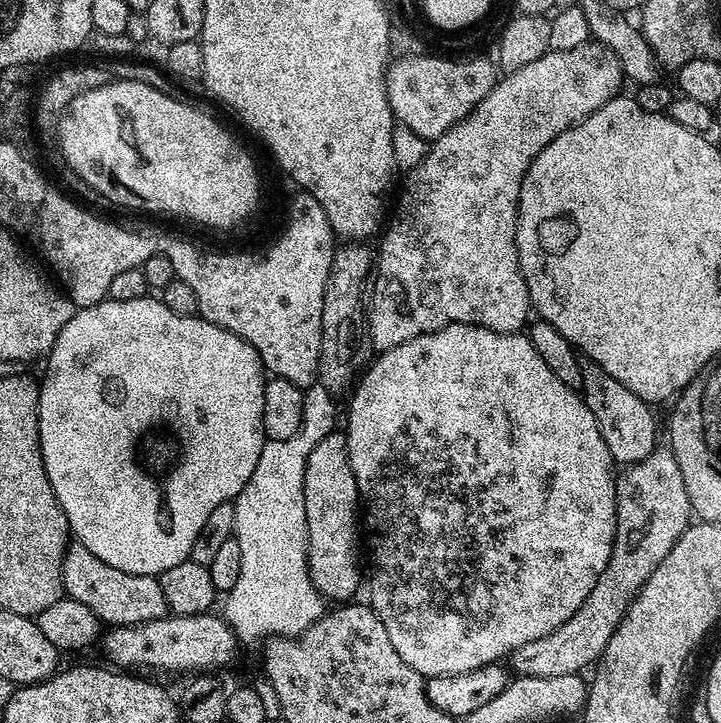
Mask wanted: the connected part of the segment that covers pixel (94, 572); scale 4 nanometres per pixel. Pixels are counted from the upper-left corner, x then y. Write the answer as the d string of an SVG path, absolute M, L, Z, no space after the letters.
M79 542L69 543L62 562L62 582L67 599L82 602L105 625L125 628L131 624L145 624L169 615L168 603L162 594L159 579L142 574L126 574L106 566L102 558L90 554Z

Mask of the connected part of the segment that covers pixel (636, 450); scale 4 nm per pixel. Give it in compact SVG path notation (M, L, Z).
M581 355L582 395L586 406L590 406L590 414L594 414L594 422L598 422L598 434L602 434L602 442L606 442L606 450L610 450L613 461L617 465L627 466L642 462L658 447L656 440L656 416L647 400L638 398L634 390L626 390L618 378L606 374L598 362Z

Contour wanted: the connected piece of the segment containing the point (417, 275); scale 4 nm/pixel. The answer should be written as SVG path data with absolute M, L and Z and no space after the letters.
M589 42L582 46L574 46L574 50L562 50L561 52L550 50L542 58L529 62L527 66L522 66L522 70L514 70L503 78L497 79L490 94L486 94L486 98L482 98L482 102L478 102L476 109L467 118L459 120L454 126L450 126L450 130L446 130L439 138L431 141L422 162L418 162L418 166L407 169L405 176L408 177L405 178L404 185L400 188L400 197L396 200L396 213L393 214L392 221L390 221L390 216L379 237L379 240L381 239L380 252L378 248L378 259L374 264L374 283L370 288L370 307L368 308L368 325L373 349L385 352L394 346L402 346L402 342L410 342L410 338L418 338L422 334L445 328L451 324L477 324L495 332L520 332L529 323L530 301L524 275L518 262L518 246L516 245L516 215L522 190L522 178L526 174L526 170L530 170L530 162L534 162L536 155L546 145L554 142L554 138L558 138L558 134L574 127L575 124L587 118L591 112L597 112L603 104L614 99L621 91L620 83L625 83L625 80L626 77L618 58L604 44Z

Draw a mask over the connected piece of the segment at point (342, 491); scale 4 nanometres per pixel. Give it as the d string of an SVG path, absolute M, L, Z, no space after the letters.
M343 431L326 434L326 438L310 450L310 458L306 458L304 497L308 519L308 573L312 584L325 601L351 601L360 588L360 560L356 557L356 547L360 544L360 532L362 536L358 523L362 505L354 470L350 470L348 437Z

